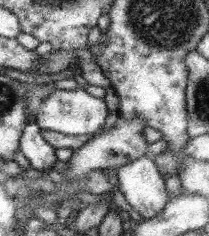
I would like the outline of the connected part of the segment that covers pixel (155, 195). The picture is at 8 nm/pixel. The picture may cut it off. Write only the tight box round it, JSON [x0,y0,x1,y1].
[115,154,170,219]

